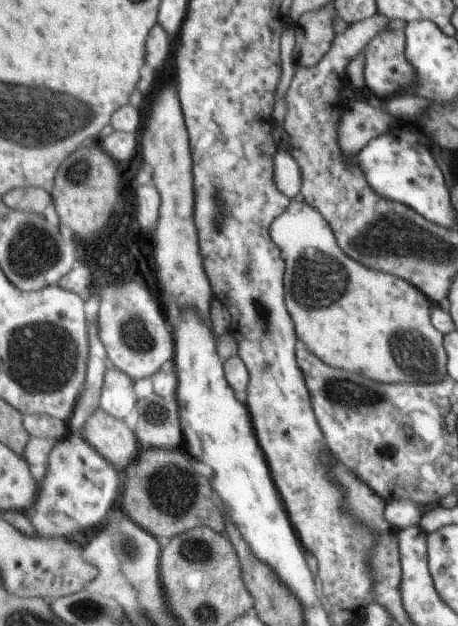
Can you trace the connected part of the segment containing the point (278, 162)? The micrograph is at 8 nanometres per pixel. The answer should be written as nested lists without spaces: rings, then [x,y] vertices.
[[[278,150],[275,157],[275,180],[279,190],[289,198],[302,192],[304,176],[297,159],[285,150]]]

